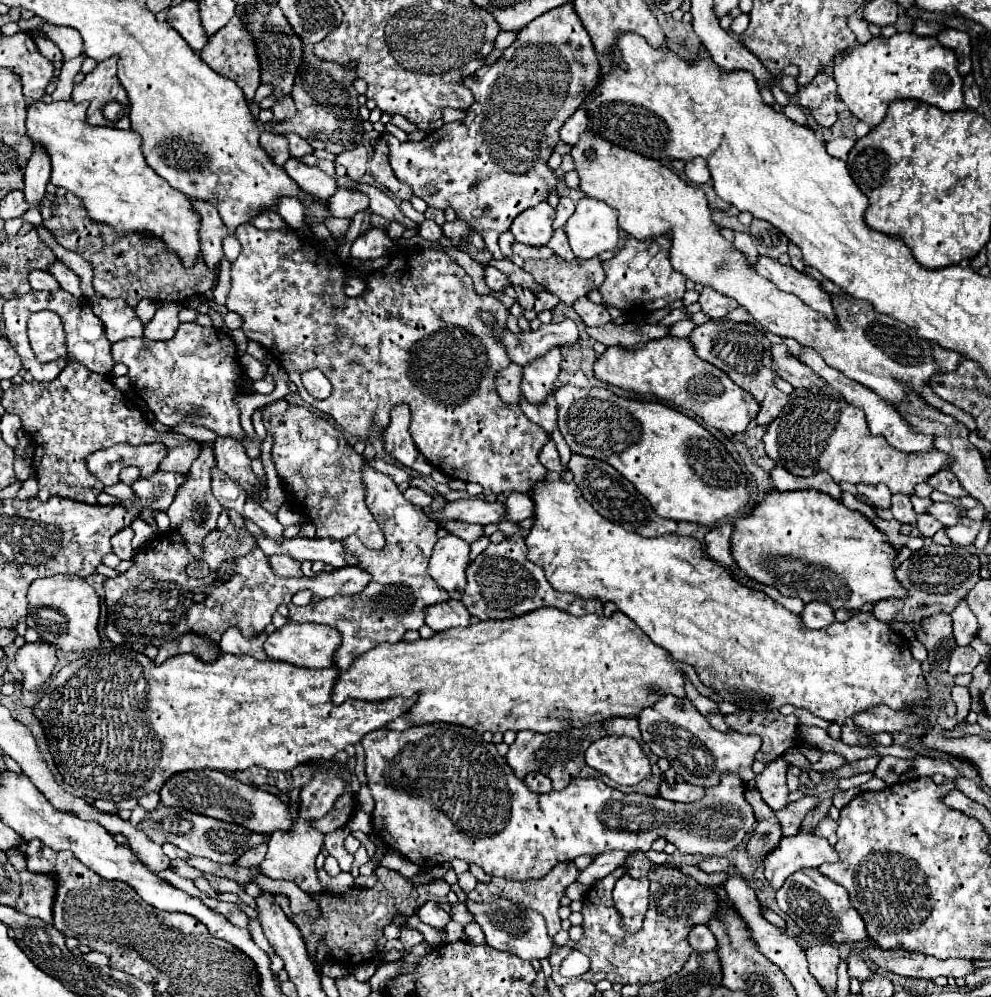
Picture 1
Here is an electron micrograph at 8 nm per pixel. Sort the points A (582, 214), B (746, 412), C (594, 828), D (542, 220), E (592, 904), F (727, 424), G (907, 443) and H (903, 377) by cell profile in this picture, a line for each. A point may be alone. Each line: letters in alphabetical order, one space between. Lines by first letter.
A
B F
C
D
E
G
H

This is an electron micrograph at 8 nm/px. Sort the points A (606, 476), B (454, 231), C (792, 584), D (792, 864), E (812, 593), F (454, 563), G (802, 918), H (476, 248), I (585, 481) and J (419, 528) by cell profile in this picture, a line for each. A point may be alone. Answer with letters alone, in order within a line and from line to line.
A I
B H
C E
D
F
G
J

